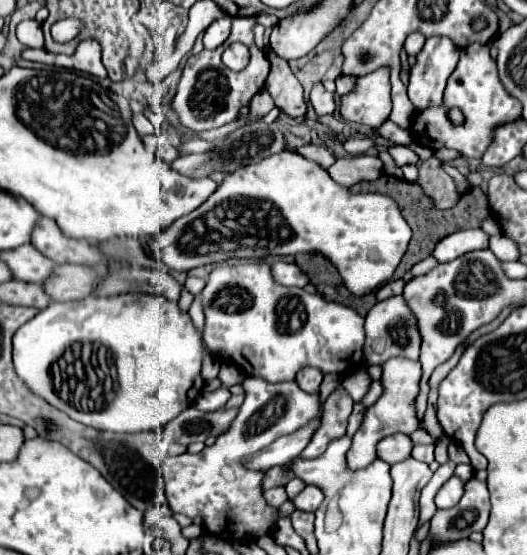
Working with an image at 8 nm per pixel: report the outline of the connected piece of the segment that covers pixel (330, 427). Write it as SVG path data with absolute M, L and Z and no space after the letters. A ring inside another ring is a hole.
M339 385L323 405L323 419L321 427L315 431L311 443L301 453L303 457L319 457L325 453L331 441L341 439L347 431L347 417L351 415L351 397Z

